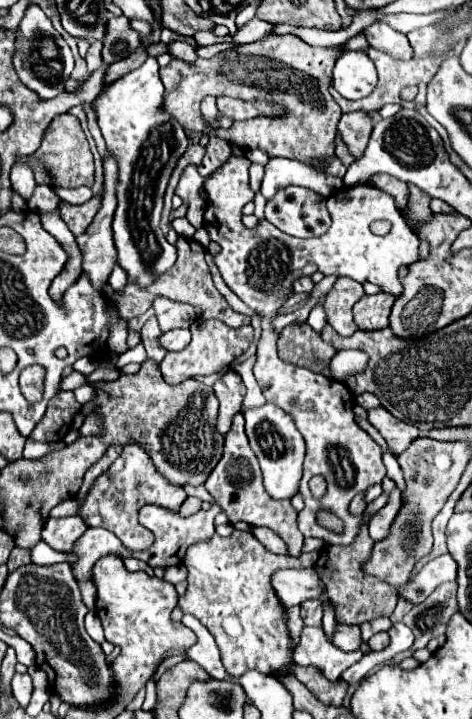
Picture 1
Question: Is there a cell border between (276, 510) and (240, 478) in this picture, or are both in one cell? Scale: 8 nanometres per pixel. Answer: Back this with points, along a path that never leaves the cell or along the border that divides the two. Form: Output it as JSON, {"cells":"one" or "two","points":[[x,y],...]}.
{"cells":"one","points":[[251,504]]}

